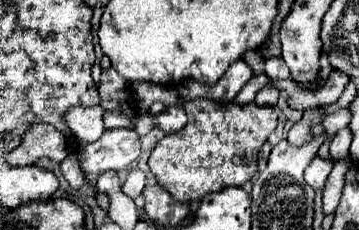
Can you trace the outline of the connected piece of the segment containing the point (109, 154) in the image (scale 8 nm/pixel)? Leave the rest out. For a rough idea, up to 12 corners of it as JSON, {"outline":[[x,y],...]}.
{"outline":[[107,130],[79,146],[81,170],[95,186],[141,154],[135,130]]}

